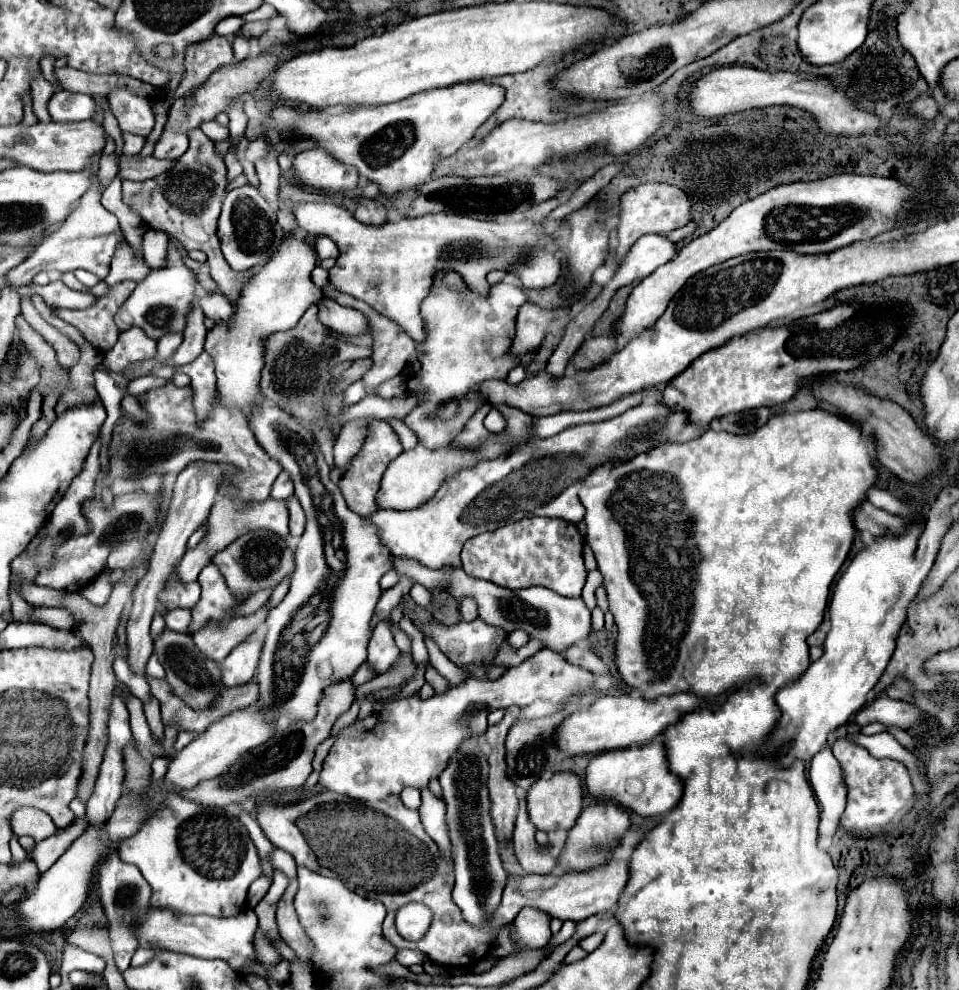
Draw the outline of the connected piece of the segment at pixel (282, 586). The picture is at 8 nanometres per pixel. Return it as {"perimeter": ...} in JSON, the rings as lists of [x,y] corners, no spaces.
{"perimeter":[[[285,579],[283,583],[279,583],[279,585],[275,587],[275,591],[273,591],[271,599],[269,599],[269,607],[275,607],[275,605],[287,595],[287,591],[289,591],[289,579]]]}

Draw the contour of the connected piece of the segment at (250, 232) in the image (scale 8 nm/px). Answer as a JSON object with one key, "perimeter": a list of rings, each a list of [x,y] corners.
{"perimeter":[[[243,185],[227,193],[217,233],[223,255],[229,267],[237,273],[263,267],[263,263],[267,263],[267,259],[271,259],[271,255],[275,255],[275,249],[279,249],[283,243],[283,229],[277,225],[277,213],[271,211],[269,203],[253,185]]]}

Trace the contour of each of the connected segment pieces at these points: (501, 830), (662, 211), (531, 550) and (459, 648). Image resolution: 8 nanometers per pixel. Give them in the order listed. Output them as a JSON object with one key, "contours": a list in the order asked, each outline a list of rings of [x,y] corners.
{"contours":[[[[509,707],[505,709],[505,717],[497,725],[489,725],[487,729],[487,739],[489,745],[493,747],[489,765],[489,799],[491,799],[491,819],[495,825],[495,833],[499,843],[511,843],[511,831],[515,829],[515,815],[519,809],[519,801],[515,795],[515,785],[511,779],[507,779],[507,765],[505,765],[505,737],[515,721],[519,709]]],[[[645,183],[629,189],[621,197],[619,225],[617,225],[617,259],[623,259],[629,247],[647,233],[667,233],[691,221],[691,199],[677,187],[667,183]]],[[[525,517],[479,535],[479,543],[465,543],[461,561],[467,575],[493,581],[507,589],[541,585],[565,597],[581,597],[587,581],[581,549],[583,537],[573,523],[551,517]]],[[[429,617],[429,619],[423,621],[423,623],[415,621],[415,625],[417,625],[417,629],[421,629],[427,637],[431,637],[431,639],[437,643],[437,647],[439,647],[457,667],[461,667],[461,669],[465,669],[465,667],[471,665],[471,663],[489,667],[489,665],[491,665],[491,659],[493,659],[493,655],[495,655],[495,651],[497,651],[497,647],[499,647],[501,641],[507,637],[503,629],[491,627],[491,625],[487,625],[483,619],[475,619],[475,621],[471,621],[471,623],[459,621],[459,623],[455,623],[455,625],[449,627],[449,625],[443,625],[443,623],[435,621],[433,617]]]]}

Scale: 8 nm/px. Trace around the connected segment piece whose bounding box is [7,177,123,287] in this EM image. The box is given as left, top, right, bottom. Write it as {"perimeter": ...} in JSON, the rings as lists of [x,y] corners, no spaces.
{"perimeter":[[[93,177],[93,187],[83,195],[83,199],[71,211],[67,221],[55,227],[51,235],[47,235],[47,239],[43,239],[43,243],[39,243],[39,247],[35,247],[35,251],[23,263],[19,263],[15,269],[7,273],[9,283],[13,287],[21,287],[21,285],[31,283],[35,273],[39,271],[61,271],[63,273],[63,271],[75,271],[75,269],[85,269],[103,281],[109,273],[113,251],[123,239],[123,233],[119,229],[117,217],[109,213],[99,203],[99,199],[101,199],[101,191],[97,185],[97,177]]]}

